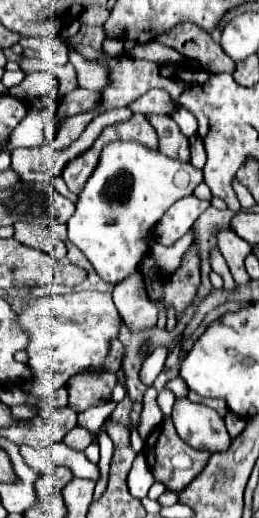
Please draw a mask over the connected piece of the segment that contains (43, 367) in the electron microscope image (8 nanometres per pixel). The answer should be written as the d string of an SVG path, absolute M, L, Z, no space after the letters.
M78 291L68 295L32 299L24 305L24 311L16 315L16 321L30 335L26 353L28 367L36 377L32 393L44 395L44 391L54 393L56 389L64 387L66 381L82 369L104 361L110 339L118 335L120 313L110 293Z

